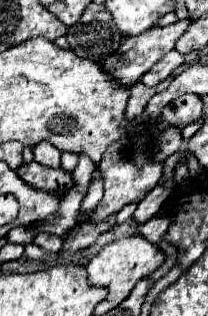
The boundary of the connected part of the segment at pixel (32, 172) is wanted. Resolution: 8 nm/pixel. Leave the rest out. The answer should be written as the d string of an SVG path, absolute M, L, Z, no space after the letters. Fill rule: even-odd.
M35 161L31 163L23 163L17 169L19 177L27 183L31 183L33 187L39 189L49 189L49 191L61 191L61 189L69 189L71 187L71 173L63 171L63 169L51 169L51 167L43 167ZM61 187L61 189L59 189Z

